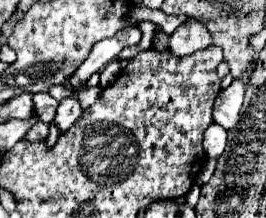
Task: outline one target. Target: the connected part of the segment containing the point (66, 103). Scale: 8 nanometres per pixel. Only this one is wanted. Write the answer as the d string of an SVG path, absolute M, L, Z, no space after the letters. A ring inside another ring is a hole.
M65 97L59 107L57 107L57 115L55 115L55 123L59 127L59 131L67 131L79 117L81 117L83 109L79 99L75 97Z

